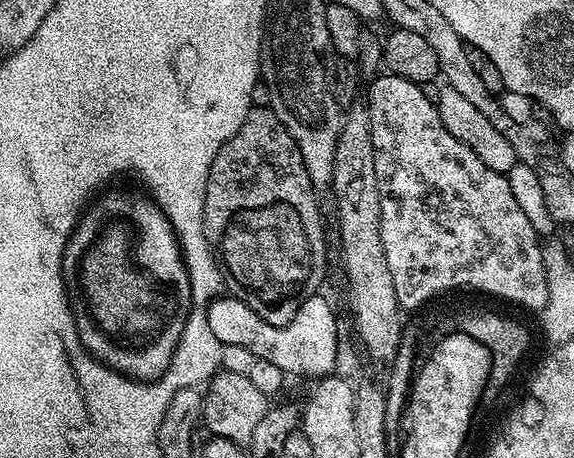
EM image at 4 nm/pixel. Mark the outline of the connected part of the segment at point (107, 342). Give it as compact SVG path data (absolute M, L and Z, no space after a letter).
M109 194L106 198L98 197L84 211L83 217L78 221L77 229L69 238L65 249L65 281L68 293L75 303L77 315L77 331L81 337L81 343L89 349L94 358L105 365L117 370L119 373L138 380L152 380L160 378L166 368L171 364L175 348L183 336L183 330L189 322L189 311L193 308L193 285L189 279L189 270L185 267L185 255L181 253L181 243L167 215L162 212L160 206L152 197L140 198L137 194Z

